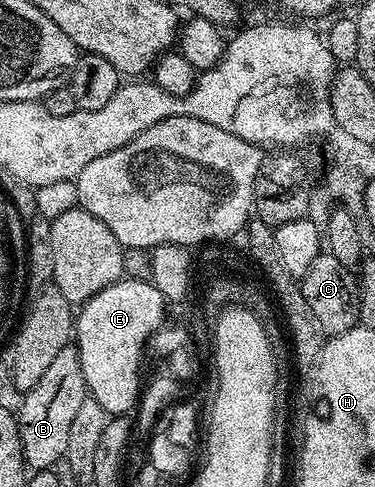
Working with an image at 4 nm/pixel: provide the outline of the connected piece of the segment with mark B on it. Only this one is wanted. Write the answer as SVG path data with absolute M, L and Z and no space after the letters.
M74 344L67 345L53 358L53 363L49 363L49 368L37 383L33 383L31 390L22 394L23 402L17 408L23 460L28 470L51 469L59 460L66 458L69 427L88 395L85 375L81 375L79 353Z

